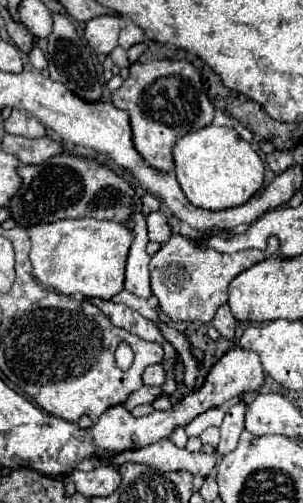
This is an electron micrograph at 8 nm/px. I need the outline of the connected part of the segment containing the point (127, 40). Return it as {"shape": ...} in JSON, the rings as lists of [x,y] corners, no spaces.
{"shape":[[[128,24],[128,26],[120,32],[118,44],[120,44],[124,50],[128,50],[130,46],[140,44],[140,42],[144,42],[144,40],[146,40],[146,36],[144,36],[142,28],[140,28],[140,26],[136,26],[136,24]]]}

